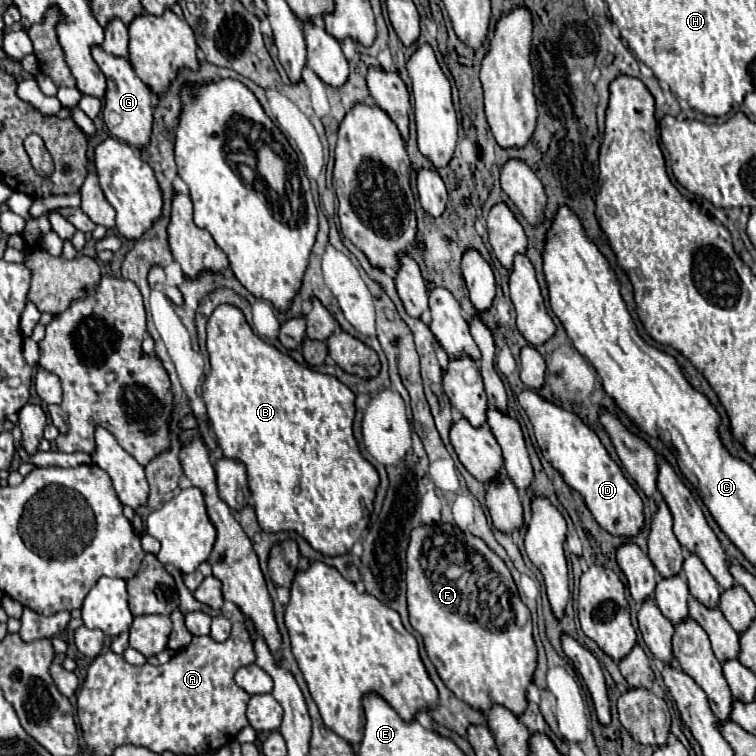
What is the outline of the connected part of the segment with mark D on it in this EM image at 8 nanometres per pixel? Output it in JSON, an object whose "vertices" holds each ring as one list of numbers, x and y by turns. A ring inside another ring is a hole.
{"vertices":[[523,390,519,394,519,404,533,424,541,454,547,462,551,462,555,470,561,472,563,480,585,498,585,504,599,526,615,536,635,536,643,526,643,502,621,468,607,454,597,434,575,414,541,398,535,390]]}

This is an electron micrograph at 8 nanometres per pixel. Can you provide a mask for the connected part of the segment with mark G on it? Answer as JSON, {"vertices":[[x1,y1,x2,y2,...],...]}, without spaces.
{"vertices":[[101,46,93,48,93,58,99,64,101,72,107,78,107,96,105,96,105,104,103,104,103,120,109,128,109,132,133,146,133,148,145,148,149,146,149,138,151,138,151,130,153,130,153,94,151,90,143,84,143,80,133,72,133,66,127,58,117,58,111,54,105,54,105,50,101,50]]}

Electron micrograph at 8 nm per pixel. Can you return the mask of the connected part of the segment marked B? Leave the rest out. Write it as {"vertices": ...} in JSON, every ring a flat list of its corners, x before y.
{"vertices":[[221,304,211,314,207,322,207,350,211,372,203,382,203,402,211,430,225,458,245,464,259,526,271,534,295,532,323,556,351,554,353,544,367,530,379,488,379,474,361,456,353,436,355,394,337,378,311,372,263,342,237,306]]}

